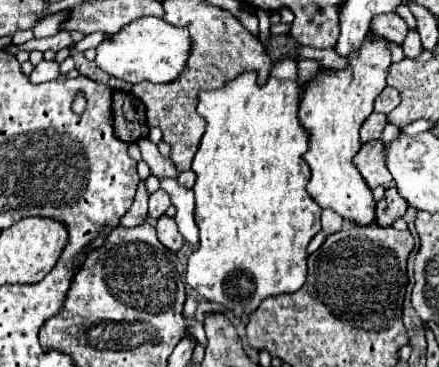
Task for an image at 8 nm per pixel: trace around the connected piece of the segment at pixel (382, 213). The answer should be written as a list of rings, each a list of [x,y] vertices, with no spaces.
[[[388,187],[384,197],[376,203],[376,221],[380,227],[390,227],[394,221],[398,221],[406,213],[408,205],[406,199],[400,197],[398,189]]]

